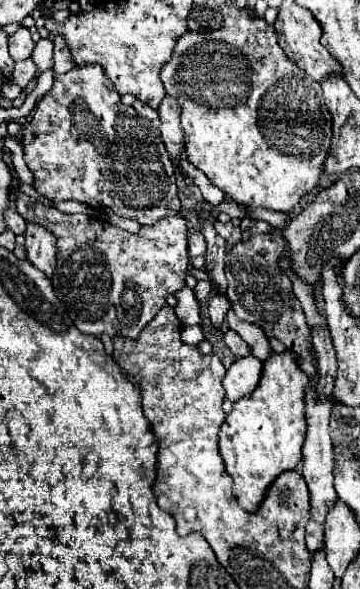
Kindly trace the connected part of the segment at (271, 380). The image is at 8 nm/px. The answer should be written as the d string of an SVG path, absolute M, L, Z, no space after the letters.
M292 352L284 354L272 354L268 362L264 362L262 378L258 388L248 396L234 404L232 412L226 416L224 424L218 432L218 452L224 460L226 472L234 480L234 496L238 504L246 512L256 512L266 496L268 486L286 470L294 470L296 464L302 460L302 444L306 438L306 418L304 418L304 396L306 396L306 384L310 378L298 368L296 356Z

